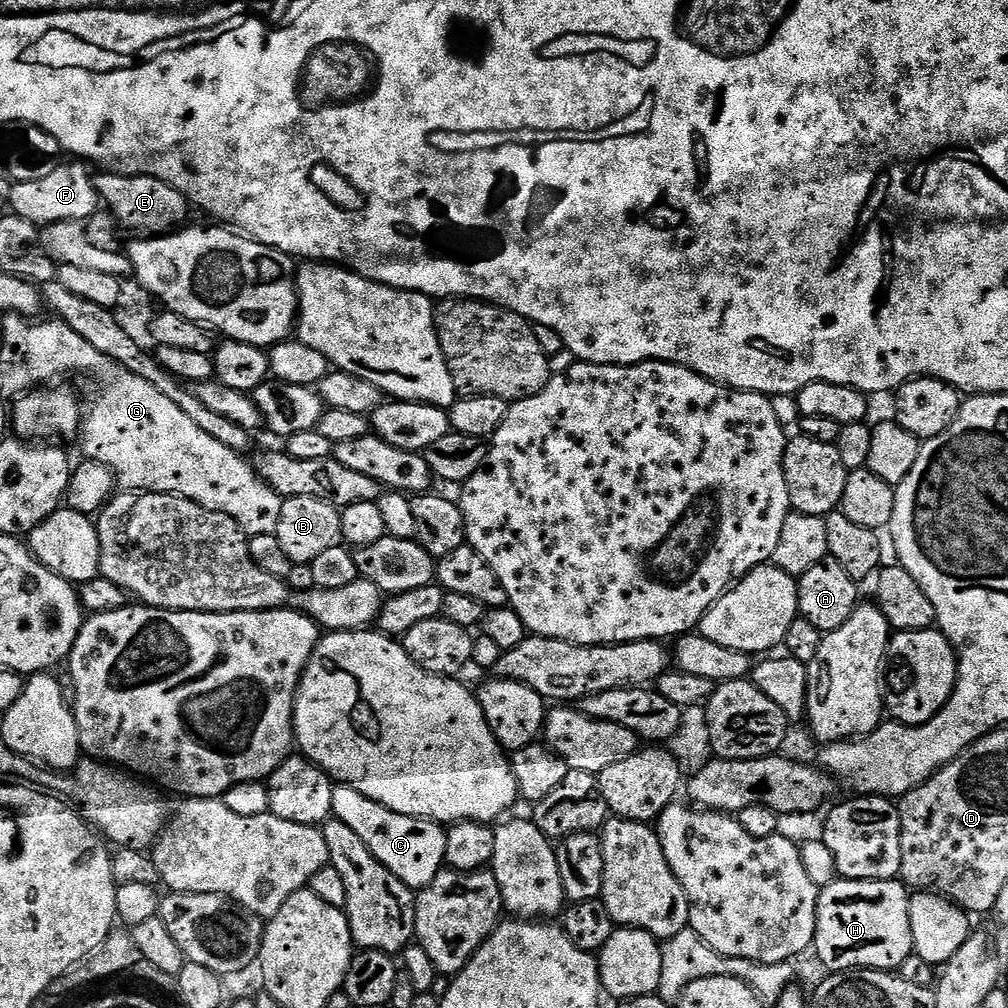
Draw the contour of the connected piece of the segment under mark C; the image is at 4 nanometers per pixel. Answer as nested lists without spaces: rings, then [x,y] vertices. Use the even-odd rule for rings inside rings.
[[[349,784],[333,787],[332,816],[346,822],[346,826],[350,826],[350,830],[354,830],[354,834],[358,834],[362,842],[366,842],[366,850],[370,850],[370,854],[374,854],[374,858],[378,858],[378,862],[382,862],[382,866],[386,866],[386,870],[390,870],[390,874],[394,874],[408,888],[413,890],[425,888],[430,882],[434,882],[436,875],[445,867],[446,831],[434,820],[398,814],[366,798],[366,794],[358,794],[358,790],[354,790]]]

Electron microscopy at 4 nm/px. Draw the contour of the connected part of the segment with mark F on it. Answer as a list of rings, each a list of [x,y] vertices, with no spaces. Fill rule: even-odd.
[[[62,162],[53,172],[46,174],[46,178],[13,183],[11,211],[41,226],[61,224],[67,220],[92,220],[95,212],[102,208],[102,199],[96,189],[96,176],[88,173],[88,168],[84,162]]]

